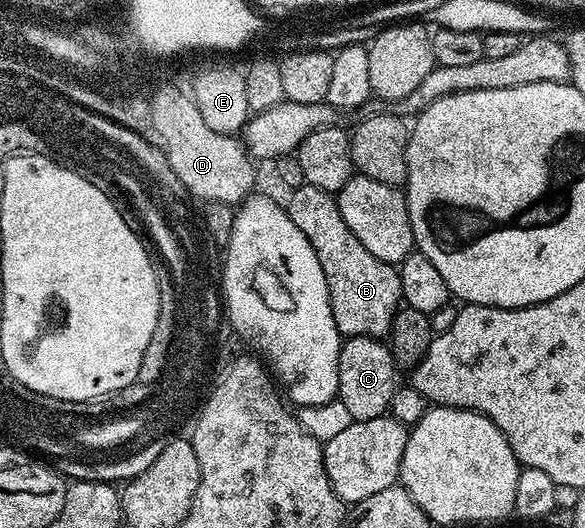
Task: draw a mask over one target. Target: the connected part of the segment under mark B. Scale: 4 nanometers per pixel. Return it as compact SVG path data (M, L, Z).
M307 185L293 188L289 195L290 200L284 203L285 209L296 229L304 233L319 257L324 277L327 278L332 317L340 335L389 336L394 317L403 302L398 267L380 261L380 257L372 257L372 253L360 245L352 229L348 229L338 208L338 200L331 192Z

